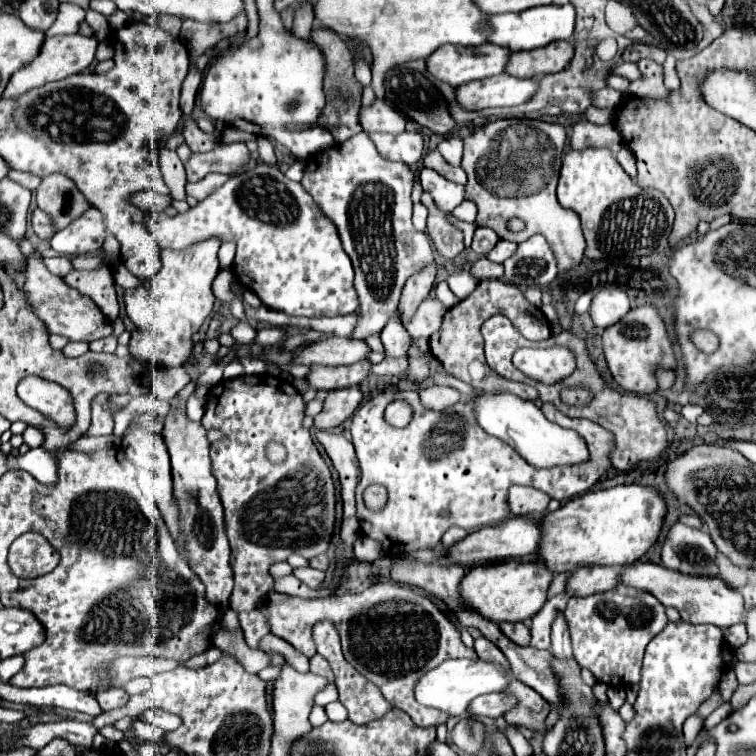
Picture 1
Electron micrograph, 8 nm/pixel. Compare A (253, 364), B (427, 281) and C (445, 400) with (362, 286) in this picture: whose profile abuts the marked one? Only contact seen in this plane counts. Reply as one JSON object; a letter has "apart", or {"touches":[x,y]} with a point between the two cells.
{"A":"apart","B":{"touches":[408,278]},"C":"apart"}

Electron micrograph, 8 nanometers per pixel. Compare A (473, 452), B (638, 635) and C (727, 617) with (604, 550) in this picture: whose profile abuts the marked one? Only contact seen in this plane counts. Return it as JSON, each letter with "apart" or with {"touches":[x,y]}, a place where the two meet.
{"A":{"touches":[576,496]},"B":"apart","C":{"touches":[629,565]}}

